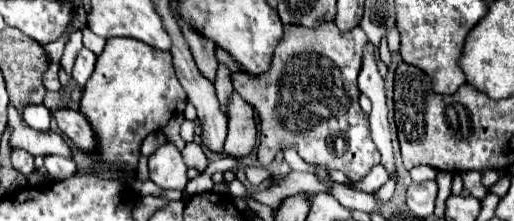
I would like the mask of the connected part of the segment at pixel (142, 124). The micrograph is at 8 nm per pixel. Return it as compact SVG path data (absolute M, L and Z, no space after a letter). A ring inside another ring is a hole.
M135 38L107 40L81 98L81 112L91 124L95 124L95 132L99 132L101 160L133 170L137 166L143 138L149 132L165 128L177 110L177 102L187 100L171 60L171 54Z

